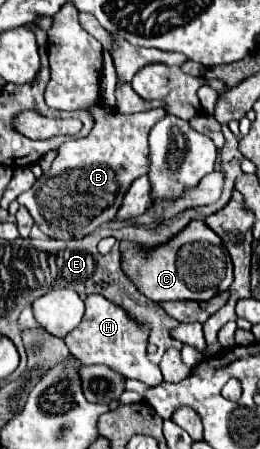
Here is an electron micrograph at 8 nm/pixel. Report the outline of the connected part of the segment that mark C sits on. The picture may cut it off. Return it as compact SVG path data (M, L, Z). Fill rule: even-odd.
M192 221L170 243L152 251L142 251L132 243L122 243L124 271L138 285L138 289L154 301L206 301L226 291L232 285L232 261L222 247L220 237L204 225L204 221Z

